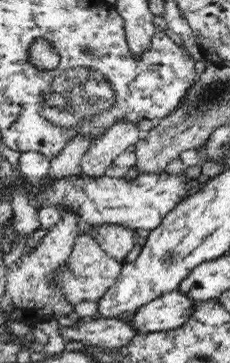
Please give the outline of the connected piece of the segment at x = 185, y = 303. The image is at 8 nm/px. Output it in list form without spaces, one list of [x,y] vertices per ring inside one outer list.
[[[175,289],[136,309],[130,320],[131,327],[137,334],[177,329],[189,319],[195,302]]]

